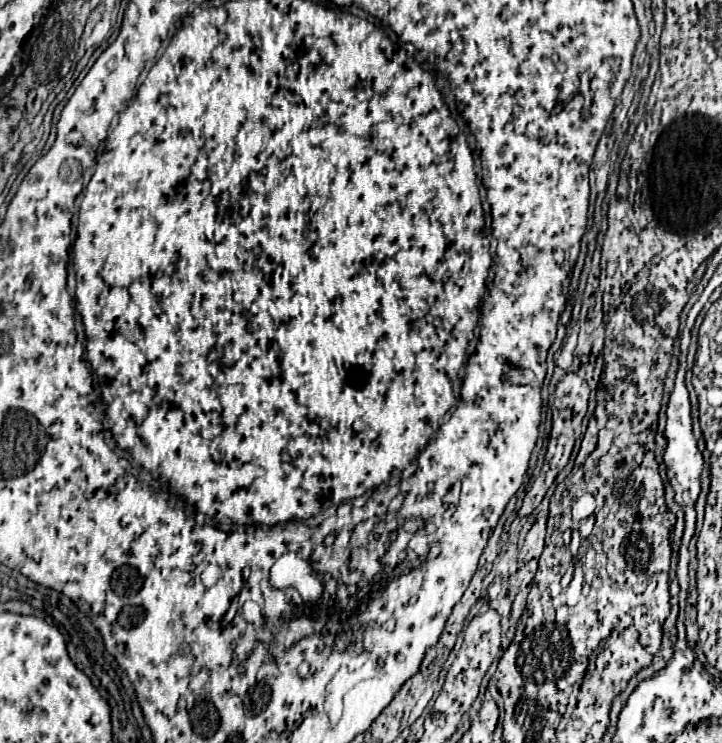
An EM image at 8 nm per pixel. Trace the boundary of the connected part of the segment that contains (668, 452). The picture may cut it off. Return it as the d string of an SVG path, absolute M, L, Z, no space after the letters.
M682 351L680 355L680 367L678 367L678 373L676 373L676 385L674 385L674 391L670 395L670 401L668 401L668 411L666 411L666 429L664 429L664 437L666 437L666 449L664 449L664 465L666 465L666 477L674 489L674 501L684 509L684 521L686 521L686 527L684 527L684 535L682 535L682 545L680 545L680 553L678 553L678 571L676 571L676 577L678 577L678 583L682 585L688 585L686 579L688 579L688 543L690 543L690 537L694 535L694 529L696 529L696 511L694 511L694 503L698 499L698 493L700 493L700 471L702 471L702 453L698 451L696 447L696 441L694 441L694 435L692 435L692 417L690 417L690 401L688 401L688 391L684 387L684 357L686 357L686 351Z

